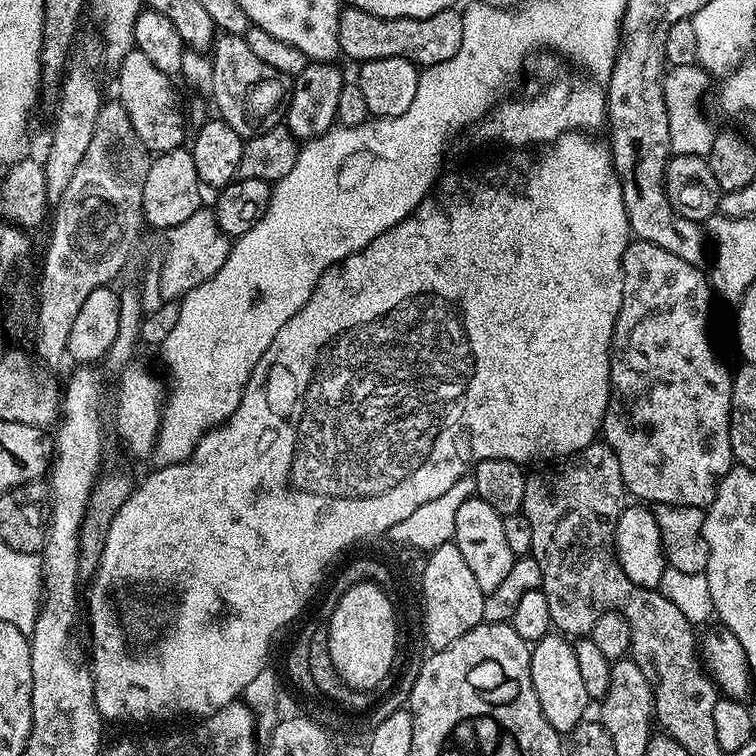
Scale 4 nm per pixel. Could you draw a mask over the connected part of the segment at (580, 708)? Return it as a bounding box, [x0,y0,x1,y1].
[532,635,590,734]

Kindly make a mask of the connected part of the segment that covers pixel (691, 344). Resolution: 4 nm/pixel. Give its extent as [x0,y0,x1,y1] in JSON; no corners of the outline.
[602,238,734,509]

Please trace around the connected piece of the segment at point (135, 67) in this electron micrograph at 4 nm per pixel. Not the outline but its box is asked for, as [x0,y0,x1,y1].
[116,50,186,154]

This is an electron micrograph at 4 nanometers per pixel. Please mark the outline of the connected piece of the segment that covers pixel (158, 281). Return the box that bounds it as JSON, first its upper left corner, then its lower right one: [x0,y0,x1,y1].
[138,206,230,313]

